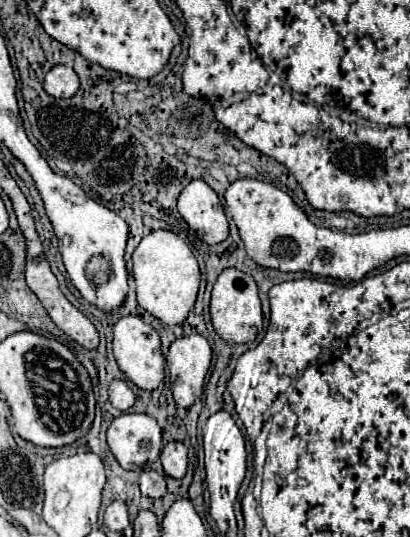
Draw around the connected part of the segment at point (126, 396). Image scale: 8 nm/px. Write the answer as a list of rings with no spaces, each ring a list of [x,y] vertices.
[[[113,380],[109,386],[109,402],[119,408],[121,412],[129,410],[135,402],[135,394],[131,392],[131,388],[123,382],[123,380]]]

